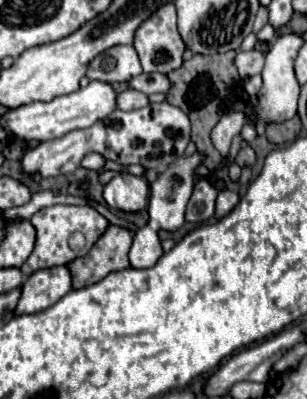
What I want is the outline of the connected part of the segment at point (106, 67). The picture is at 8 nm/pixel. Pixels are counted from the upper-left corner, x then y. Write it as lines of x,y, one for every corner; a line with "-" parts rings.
116,45
100,53
88,65
86,75
96,81
114,83
114,81
130,81
142,73
136,49
132,45

